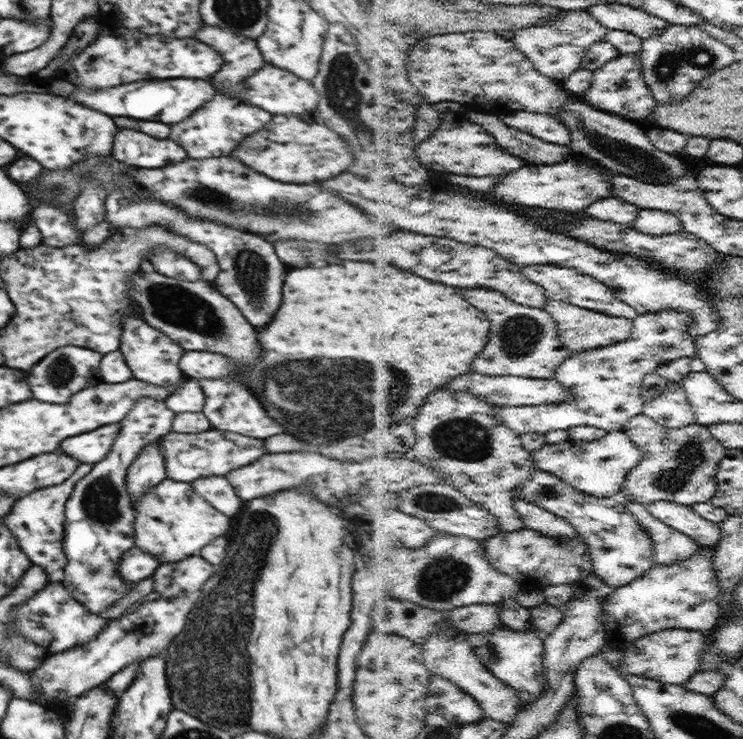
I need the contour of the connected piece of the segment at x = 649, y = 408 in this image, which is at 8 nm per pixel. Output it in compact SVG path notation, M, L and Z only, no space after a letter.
M672 383L664 396L645 403L645 413L668 428L679 429L698 422L697 412L682 385Z

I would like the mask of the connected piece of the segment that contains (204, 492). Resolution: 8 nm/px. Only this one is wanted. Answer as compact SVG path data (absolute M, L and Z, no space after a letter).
M204 476L191 482L196 494L218 512L234 517L242 508L243 500L224 476Z

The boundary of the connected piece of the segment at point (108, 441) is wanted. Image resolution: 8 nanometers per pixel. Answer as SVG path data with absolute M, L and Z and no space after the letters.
M120 423L107 424L96 430L71 436L60 443L60 450L84 464L100 462L110 452L115 437L119 435Z

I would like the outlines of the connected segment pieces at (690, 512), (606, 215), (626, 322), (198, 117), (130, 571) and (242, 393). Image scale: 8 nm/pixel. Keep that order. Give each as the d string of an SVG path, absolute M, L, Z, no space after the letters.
M660 500L648 507L654 516L692 536L703 546L719 546L724 539L721 523L702 516L693 506Z
M611 196L609 199L598 199L591 207L584 210L588 215L598 217L602 220L611 220L615 223L636 224L641 210L637 204L626 202L617 196Z
M549 298L545 308L552 313L554 319L558 322L561 337L570 350L574 352L586 352L593 348L602 348L611 344L618 344L628 340L634 333L635 321L631 319L622 319L618 316L609 316L598 312L597 309L582 308L581 305L572 304L568 301L560 301Z
M214 96L210 102L206 102L206 106L198 108L198 112L194 112L194 116L186 118L184 122L178 124L170 124L170 138L176 144L179 144L188 152L190 158L210 158L210 156L228 156L242 138L246 138L246 134L256 132L258 128L262 128L266 122L270 122L269 112L264 112L260 108L254 108L248 104L242 104L236 98L230 96Z
M132 547L121 556L118 573L123 576L123 581L136 583L151 578L159 565L160 561L153 554Z
M238 378L200 379L197 381L202 384L202 390L206 392L206 400L201 411L212 424L212 428L238 432L238 434L251 436L255 439L266 439L274 434L284 432L284 428L268 416L260 400L252 394L252 390Z

